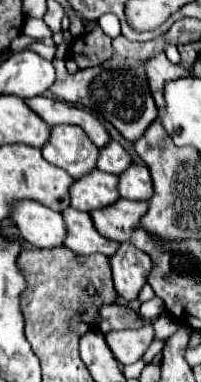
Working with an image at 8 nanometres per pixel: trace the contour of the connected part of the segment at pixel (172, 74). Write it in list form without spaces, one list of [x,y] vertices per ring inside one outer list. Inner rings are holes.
[[[157,54],[149,60],[145,60],[145,72],[147,72],[147,82],[149,90],[153,94],[153,100],[157,108],[161,110],[163,106],[163,84],[175,78],[183,76],[183,70],[179,70],[177,64],[171,64],[165,54]]]

